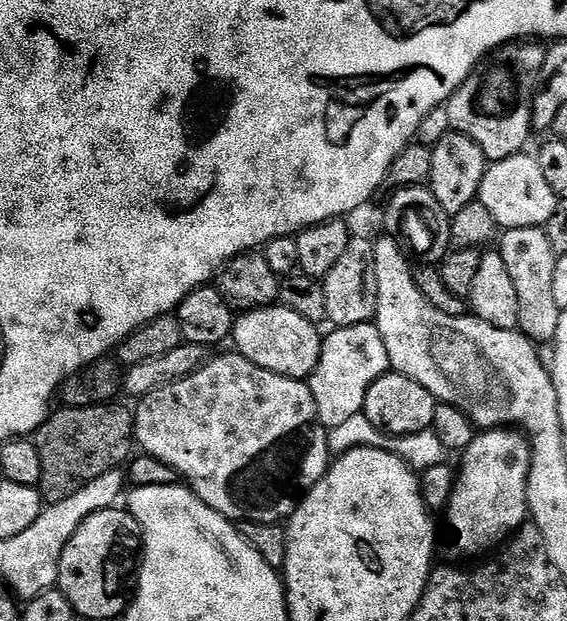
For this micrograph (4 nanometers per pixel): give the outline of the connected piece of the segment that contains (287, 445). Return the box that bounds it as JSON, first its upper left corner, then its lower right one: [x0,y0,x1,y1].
[133,350,331,524]

